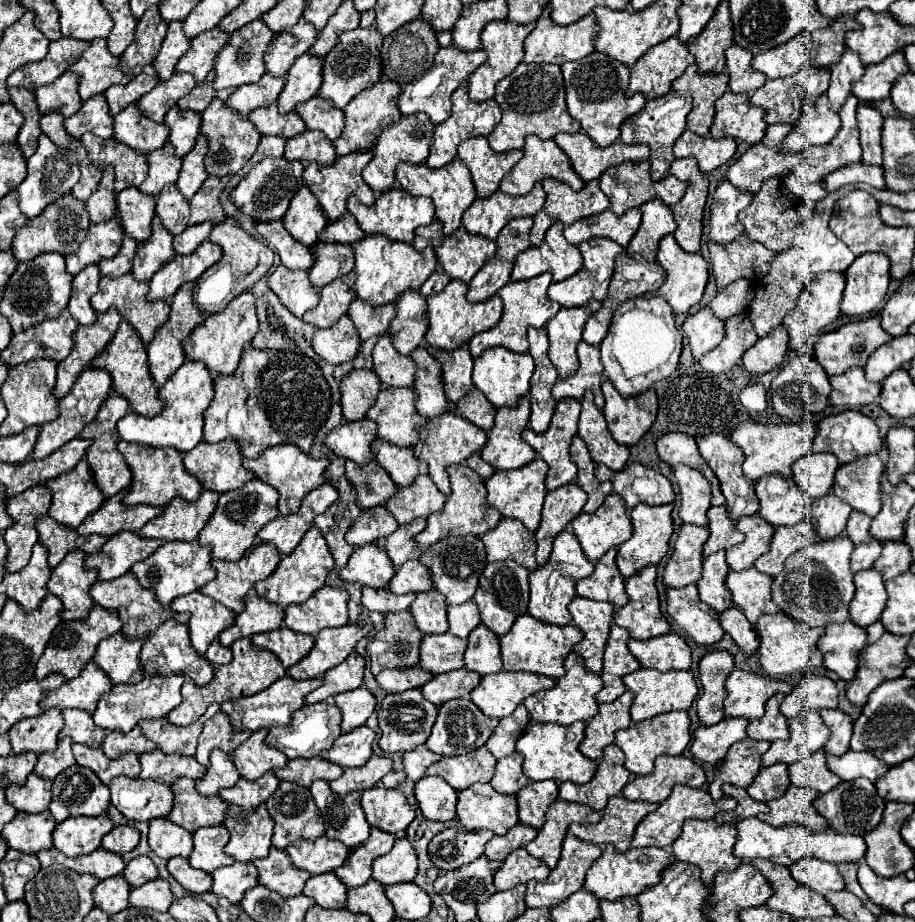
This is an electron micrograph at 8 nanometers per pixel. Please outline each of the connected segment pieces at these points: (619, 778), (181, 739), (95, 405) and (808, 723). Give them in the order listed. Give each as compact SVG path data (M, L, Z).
M610 744L604 748L604 758L598 762L596 776L584 786L562 782L560 800L584 804L600 812L612 796L622 792L622 788L630 782L630 776L632 774L624 768L624 752L616 744Z
M218 704L208 706L206 714L200 716L196 722L192 722L190 726L174 726L170 724L166 718L154 718L154 720L140 720L140 728L144 730L144 734L154 740L158 744L158 748L166 754L188 754L194 756L196 752L196 744L198 744L198 736L204 728L204 722L208 718L212 718L216 712L220 710Z
M86 368L76 384L72 386L72 390L60 400L60 416L54 420L54 422L48 422L40 428L40 436L38 436L38 442L34 446L34 452L32 452L32 458L46 458L50 456L54 450L58 450L60 446L64 446L66 442L70 442L72 438L76 438L86 424L90 424L94 418L96 418L96 412L100 410L102 402L108 398L108 394L112 392L112 378L104 372L104 370L98 370L98 368Z
M808 708L808 712L800 712L800 716L790 718L788 724L790 738L772 742L772 746L762 756L762 766L770 766L776 762L792 764L820 750L828 742L828 728L814 708Z

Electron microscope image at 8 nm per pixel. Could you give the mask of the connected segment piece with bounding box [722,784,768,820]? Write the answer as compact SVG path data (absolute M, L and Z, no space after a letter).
M724 784L722 790L724 790L724 794L728 794L728 796L732 796L732 798L738 800L738 806L734 810L734 818L736 820L758 816L760 812L768 812L768 806L764 802L752 800L744 788L736 788L734 784Z

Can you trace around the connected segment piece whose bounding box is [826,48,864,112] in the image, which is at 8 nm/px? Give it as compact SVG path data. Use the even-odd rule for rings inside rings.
M846 48L840 60L830 66L830 70L832 70L832 80L826 96L830 98L830 108L838 112L846 96L850 94L852 84L860 80L860 76L864 74L864 64L860 64L860 56L856 56L856 52Z

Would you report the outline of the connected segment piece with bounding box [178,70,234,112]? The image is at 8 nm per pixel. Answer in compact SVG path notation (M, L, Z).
M214 70L208 72L206 80L200 82L200 84L196 84L196 88L194 88L188 96L184 96L184 98L178 102L178 106L180 106L180 108L186 108L186 110L194 110L194 112L204 112L204 108L210 104L212 98L226 100L226 98L234 92L234 88L214 90L214 78L216 78L216 72L214 72Z

